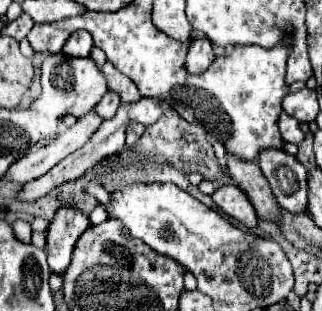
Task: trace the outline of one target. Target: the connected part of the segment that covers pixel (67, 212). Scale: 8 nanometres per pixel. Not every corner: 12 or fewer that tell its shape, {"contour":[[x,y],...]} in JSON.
{"contour":[[60,205],[46,235],[52,273],[70,265],[88,215]]}

